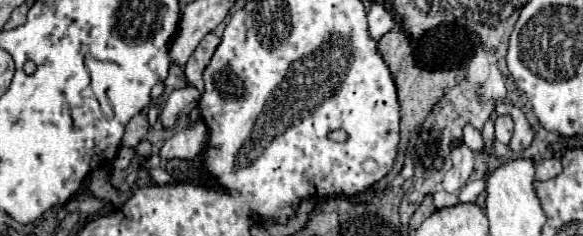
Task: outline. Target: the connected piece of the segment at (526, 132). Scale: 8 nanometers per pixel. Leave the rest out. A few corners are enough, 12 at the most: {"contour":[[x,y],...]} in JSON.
{"contour":[[495,104],[495,112],[513,116],[509,148],[525,150],[533,130],[525,114],[513,104]]}

